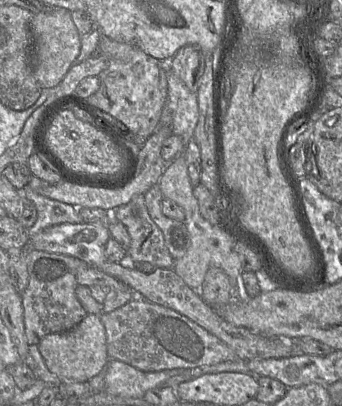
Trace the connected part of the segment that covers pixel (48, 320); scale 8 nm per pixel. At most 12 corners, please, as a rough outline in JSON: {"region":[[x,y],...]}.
{"region":[[27,252],[22,293],[29,345],[88,314],[76,296],[81,260]]}

